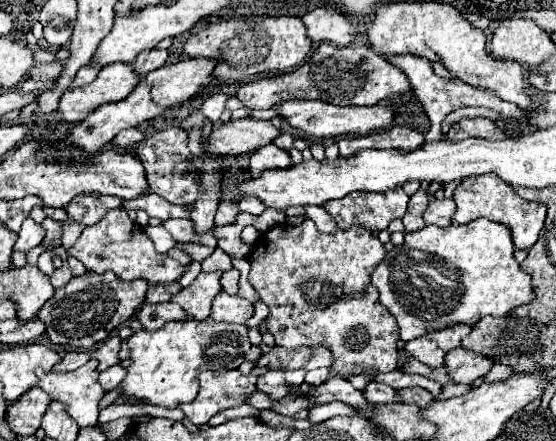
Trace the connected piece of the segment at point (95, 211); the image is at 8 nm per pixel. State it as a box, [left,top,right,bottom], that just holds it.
[68,195,122,225]

